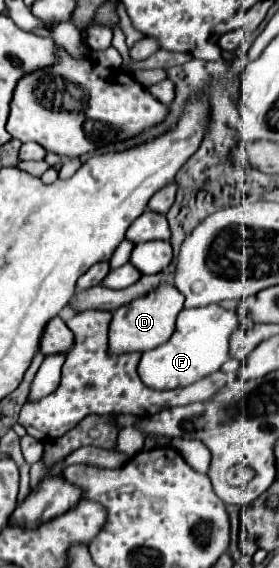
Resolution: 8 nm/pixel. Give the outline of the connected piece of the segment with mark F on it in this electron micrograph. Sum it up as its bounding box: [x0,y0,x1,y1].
[137,304,255,390]

